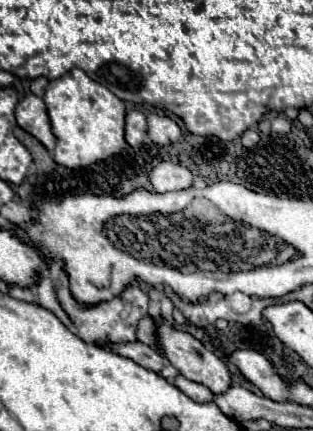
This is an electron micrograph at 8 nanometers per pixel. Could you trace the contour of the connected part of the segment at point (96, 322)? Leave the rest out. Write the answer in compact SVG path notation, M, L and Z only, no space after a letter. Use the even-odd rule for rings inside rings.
M61 273L61 277L59 277L57 297L59 297L61 307L65 309L65 313L69 315L69 319L77 327L77 337L81 337L85 343L95 343L95 345L133 343L133 341L137 341L137 335L135 335L137 333L137 321L147 315L147 303L149 303L149 297L141 291L141 287L131 285L119 297L115 297L115 299L111 299L107 303L99 303L99 305L93 305L93 307L81 307L69 295L69 283L67 283L65 273Z

